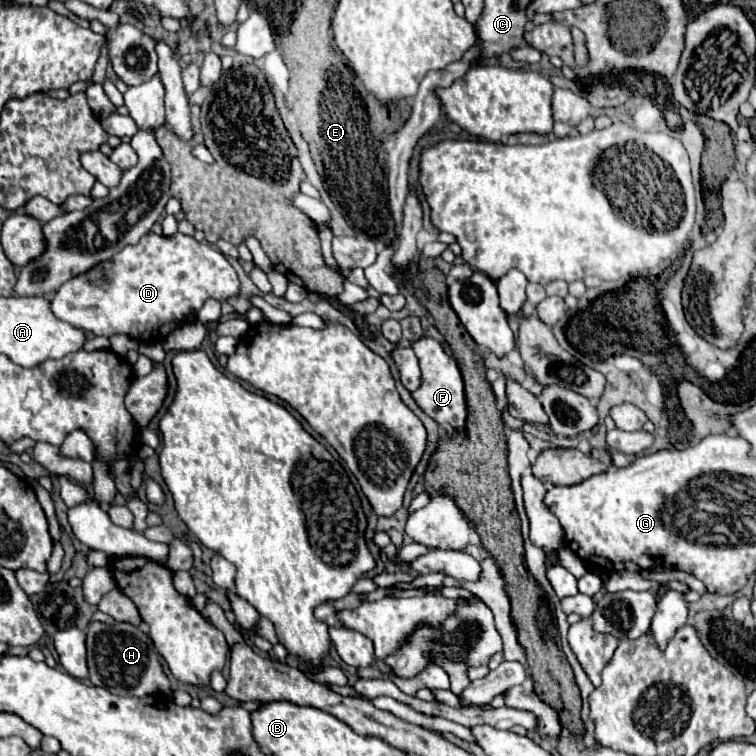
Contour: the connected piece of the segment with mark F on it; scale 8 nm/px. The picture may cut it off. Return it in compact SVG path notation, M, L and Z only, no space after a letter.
M420 337L412 343L412 349L420 361L420 371L422 371L422 383L416 391L412 391L412 399L416 405L432 417L440 427L460 433L466 427L466 417L468 417L468 405L466 405L466 395L464 395L464 381L462 373L458 369L458 363L454 361L452 355L448 355L442 347L440 341L432 337Z

